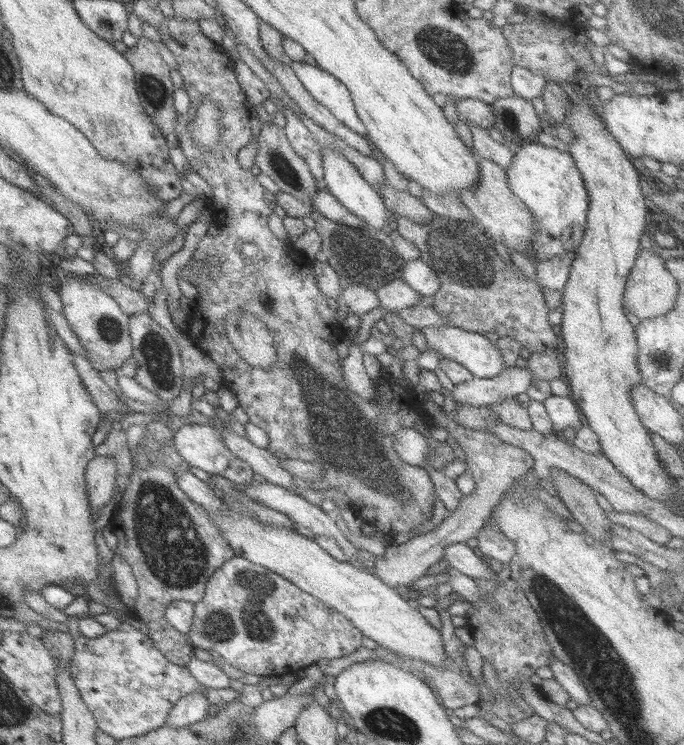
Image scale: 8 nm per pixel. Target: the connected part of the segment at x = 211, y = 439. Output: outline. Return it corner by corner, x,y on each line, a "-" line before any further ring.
184,424
172,434
175,452
179,454
179,458
189,467
198,468
207,474
221,476
233,485
247,486
255,478
254,473
243,460
235,458
221,442
219,432
209,424

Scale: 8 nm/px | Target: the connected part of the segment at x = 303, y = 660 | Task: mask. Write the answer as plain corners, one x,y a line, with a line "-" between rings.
235,556
207,579
185,635
192,648
215,652
231,668
267,677
294,674
321,658
341,658
361,647
363,638
342,614
266,568

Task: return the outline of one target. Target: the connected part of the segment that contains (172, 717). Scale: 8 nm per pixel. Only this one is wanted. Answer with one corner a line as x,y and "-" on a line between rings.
205,688
182,696
167,713
167,728
183,728
202,720
208,711
209,703
204,695

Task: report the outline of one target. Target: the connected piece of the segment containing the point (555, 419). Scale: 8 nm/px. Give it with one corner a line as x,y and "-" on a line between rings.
550,395
541,402
545,412
551,420
551,428
555,434
559,434
565,428
579,429
581,412
569,396

